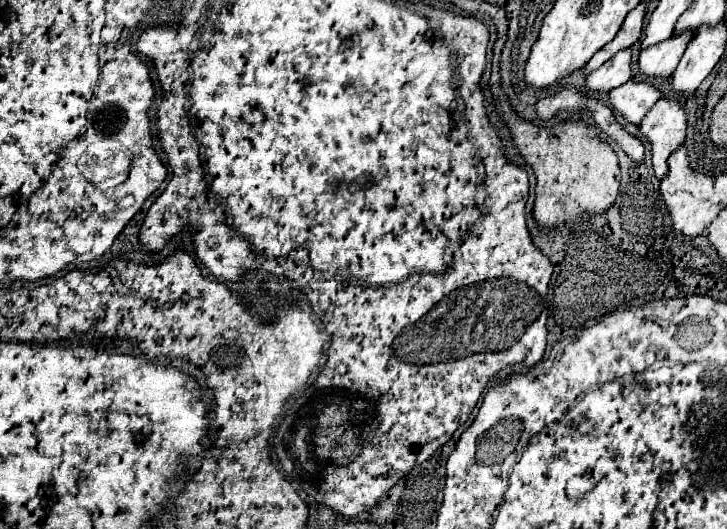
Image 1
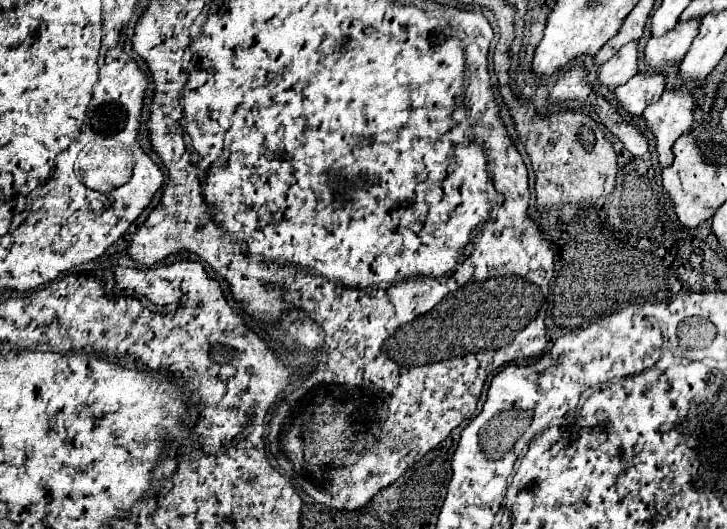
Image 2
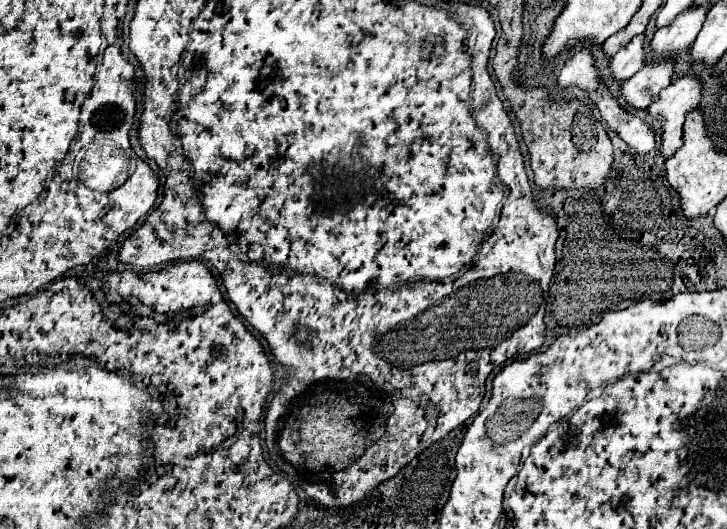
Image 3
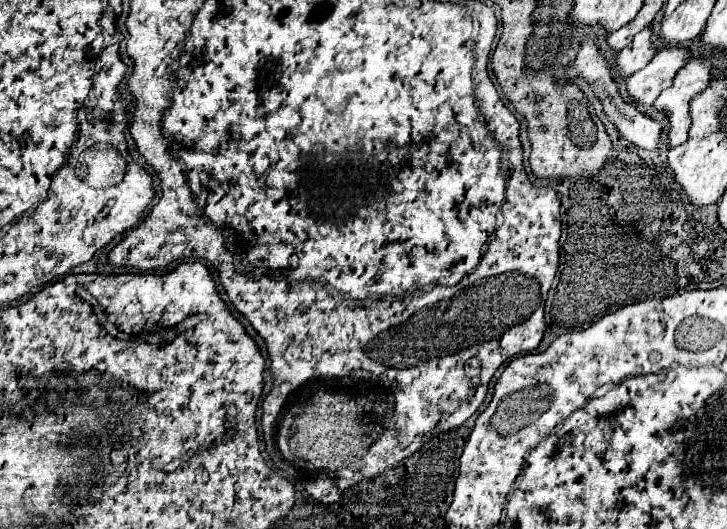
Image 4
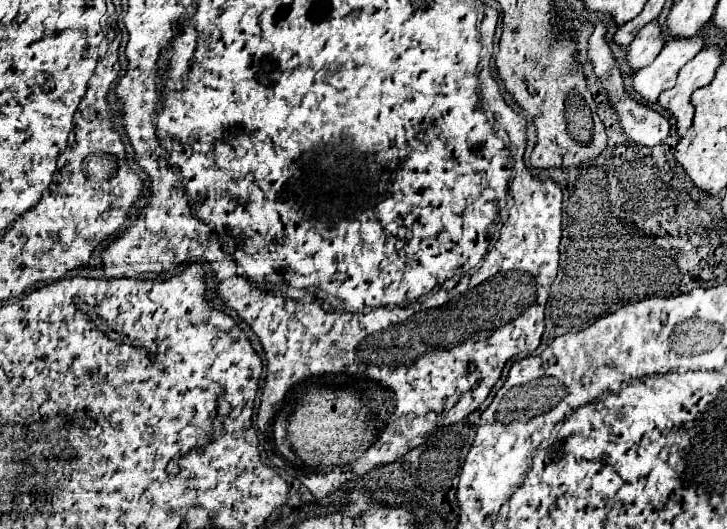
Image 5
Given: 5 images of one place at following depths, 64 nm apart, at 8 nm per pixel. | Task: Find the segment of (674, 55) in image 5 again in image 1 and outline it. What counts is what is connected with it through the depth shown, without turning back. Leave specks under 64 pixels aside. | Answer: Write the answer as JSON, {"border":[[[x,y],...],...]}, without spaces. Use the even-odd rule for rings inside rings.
{"border":[[[626,82],[608,92],[608,102],[630,124],[638,126],[646,112],[658,102],[660,92],[648,82]]]}

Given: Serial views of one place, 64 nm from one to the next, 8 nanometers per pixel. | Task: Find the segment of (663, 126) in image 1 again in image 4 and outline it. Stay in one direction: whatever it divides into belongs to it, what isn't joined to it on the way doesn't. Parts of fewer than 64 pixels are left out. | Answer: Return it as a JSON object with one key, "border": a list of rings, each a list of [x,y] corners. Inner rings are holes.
{"border":[[[708,58],[692,60],[682,66],[674,78],[674,84],[666,88],[654,102],[654,108],[668,116],[668,146],[676,148],[686,142],[688,134],[688,106],[690,100],[704,92],[710,84],[710,62]]]}

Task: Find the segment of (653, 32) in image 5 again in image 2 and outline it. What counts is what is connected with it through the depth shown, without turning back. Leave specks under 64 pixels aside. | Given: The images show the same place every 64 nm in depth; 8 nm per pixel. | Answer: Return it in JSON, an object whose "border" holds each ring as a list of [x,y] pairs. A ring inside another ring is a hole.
{"border":[[[630,42],[600,66],[596,82],[608,90],[614,90],[620,84],[626,84],[636,72],[638,72],[636,42]]]}

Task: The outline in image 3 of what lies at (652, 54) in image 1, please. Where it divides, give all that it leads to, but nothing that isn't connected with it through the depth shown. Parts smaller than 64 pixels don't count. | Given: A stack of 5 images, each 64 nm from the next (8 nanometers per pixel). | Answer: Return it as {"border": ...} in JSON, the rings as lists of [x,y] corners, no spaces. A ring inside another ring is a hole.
{"border":[[[708,6],[696,10],[688,8],[680,16],[676,16],[670,26],[660,28],[650,42],[654,54],[658,54],[660,58],[676,58],[678,52],[686,52],[692,46],[692,40],[696,40],[706,12]]]}

